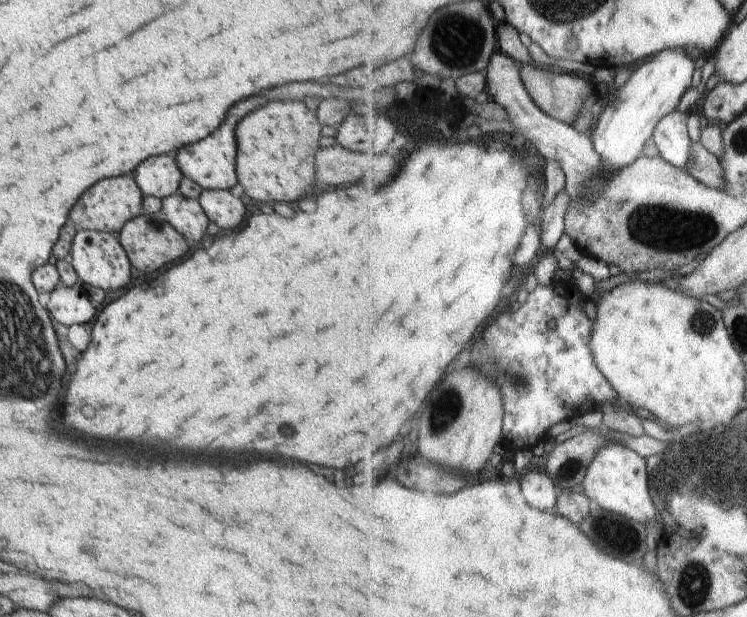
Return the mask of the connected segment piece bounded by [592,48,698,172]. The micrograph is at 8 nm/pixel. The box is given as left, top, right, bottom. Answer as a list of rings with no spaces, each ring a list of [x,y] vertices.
[[[674,48],[657,54],[655,59],[643,64],[619,90],[619,100],[601,115],[592,136],[611,171],[618,172],[644,155],[644,146],[654,136],[657,126],[666,116],[678,110],[684,96],[694,86],[696,72],[698,64],[686,49]]]

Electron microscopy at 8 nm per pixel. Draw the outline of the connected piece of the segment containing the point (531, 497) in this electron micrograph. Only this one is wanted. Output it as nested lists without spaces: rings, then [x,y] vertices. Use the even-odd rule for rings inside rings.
[[[546,470],[530,471],[522,481],[525,498],[531,505],[543,511],[556,512],[562,492]]]

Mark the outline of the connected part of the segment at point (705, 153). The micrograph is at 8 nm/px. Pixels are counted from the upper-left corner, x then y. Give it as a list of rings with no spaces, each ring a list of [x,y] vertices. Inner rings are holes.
[[[694,141],[692,166],[688,164],[687,170],[704,184],[712,185],[713,188],[724,189],[726,166],[718,155],[706,148],[702,141]]]

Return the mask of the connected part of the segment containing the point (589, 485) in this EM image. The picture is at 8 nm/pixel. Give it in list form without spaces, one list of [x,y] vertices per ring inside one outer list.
[[[610,443],[590,465],[589,474],[583,483],[584,493],[607,510],[628,516],[641,523],[659,522],[663,524],[662,512],[654,504],[651,491],[649,463],[648,457],[642,456],[642,453],[636,452],[633,448],[622,443]]]

